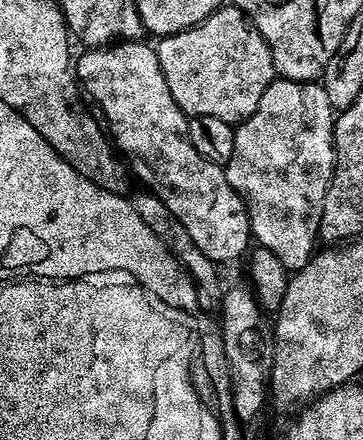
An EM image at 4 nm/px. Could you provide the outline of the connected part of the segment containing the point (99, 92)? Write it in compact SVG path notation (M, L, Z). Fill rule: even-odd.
M122 41L114 46L90 48L82 53L82 56L78 55L75 60L75 71L80 87L94 105L97 103L101 107L100 115L107 125L108 135L118 153L127 160L129 156L128 163L131 165L132 175L136 179L138 176L146 184L144 187L166 204L171 214L191 234L195 246L199 246L199 250L207 254L207 258L222 262L222 260L237 260L241 255L244 257L251 248L249 211L245 208L241 195L225 177L224 167L199 154L199 150L195 150L195 146L189 141L189 117L171 96L167 78L159 66L156 47L149 45L148 48L145 42L140 41Z

